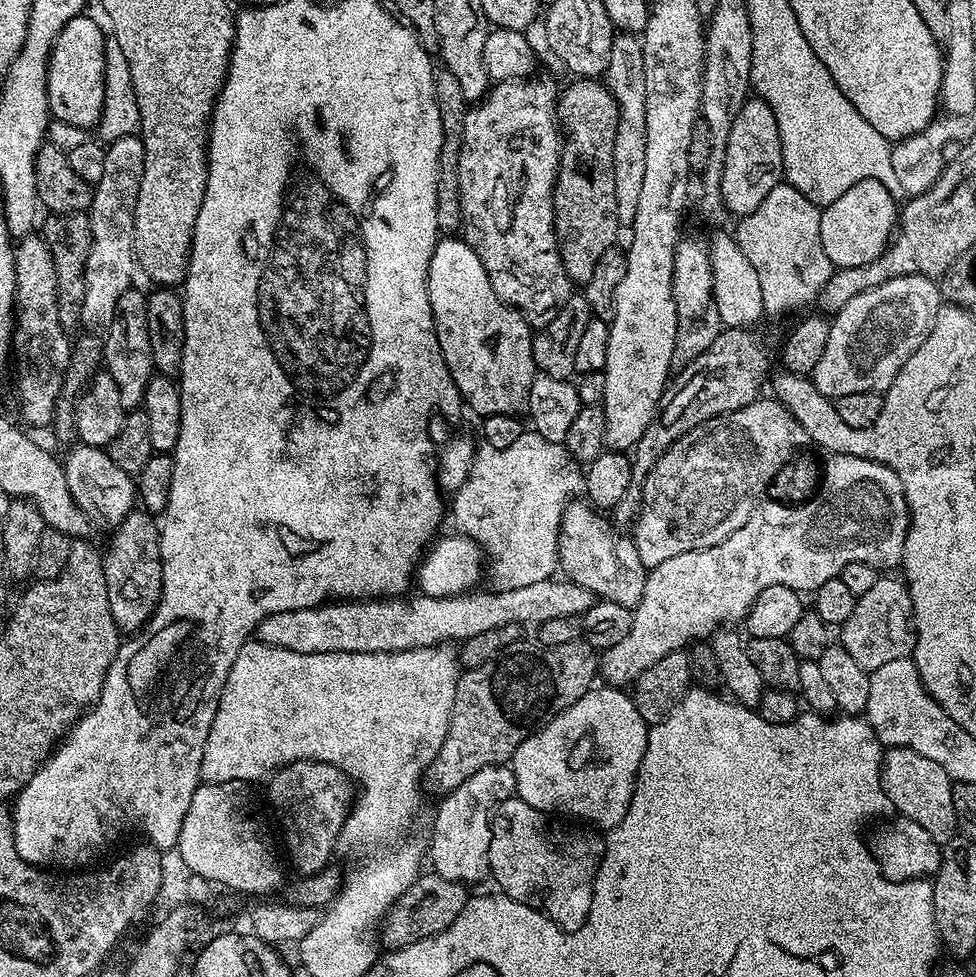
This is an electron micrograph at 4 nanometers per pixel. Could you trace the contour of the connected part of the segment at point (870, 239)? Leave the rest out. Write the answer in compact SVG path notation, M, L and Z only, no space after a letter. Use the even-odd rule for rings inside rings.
M863 179L838 201L825 205L819 220L822 248L835 269L868 265L885 251L899 221L896 198L876 179Z

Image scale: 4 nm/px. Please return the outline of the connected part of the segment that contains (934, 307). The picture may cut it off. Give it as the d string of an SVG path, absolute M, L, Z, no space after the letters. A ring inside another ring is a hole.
M930 276L892 278L882 286L874 286L874 290L866 290L857 297L850 298L850 302L831 317L830 338L826 341L826 350L822 350L822 359L810 373L812 385L829 398L863 392L887 393L898 370L902 370L910 354L914 354L914 350L918 350L918 346L926 342L941 307L940 285Z

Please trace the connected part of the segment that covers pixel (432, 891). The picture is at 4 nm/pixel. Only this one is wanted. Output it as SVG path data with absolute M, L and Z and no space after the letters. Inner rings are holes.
M425 871L417 876L416 881L388 908L388 913L378 925L381 940L379 943L381 945L384 943L383 947L391 950L405 948L414 942L422 942L422 938L430 938L446 930L446 926L450 926L450 922L454 922L454 918L462 914L469 899L470 892L465 885L450 882L450 878L442 878L437 872Z

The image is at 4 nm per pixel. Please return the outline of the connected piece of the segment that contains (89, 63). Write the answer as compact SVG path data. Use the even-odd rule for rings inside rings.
M88 14L70 18L70 22L66 22L66 26L62 26L48 59L48 110L52 120L61 120L81 130L95 129L99 125L104 105L105 35L105 29L100 29L99 22L91 20Z

